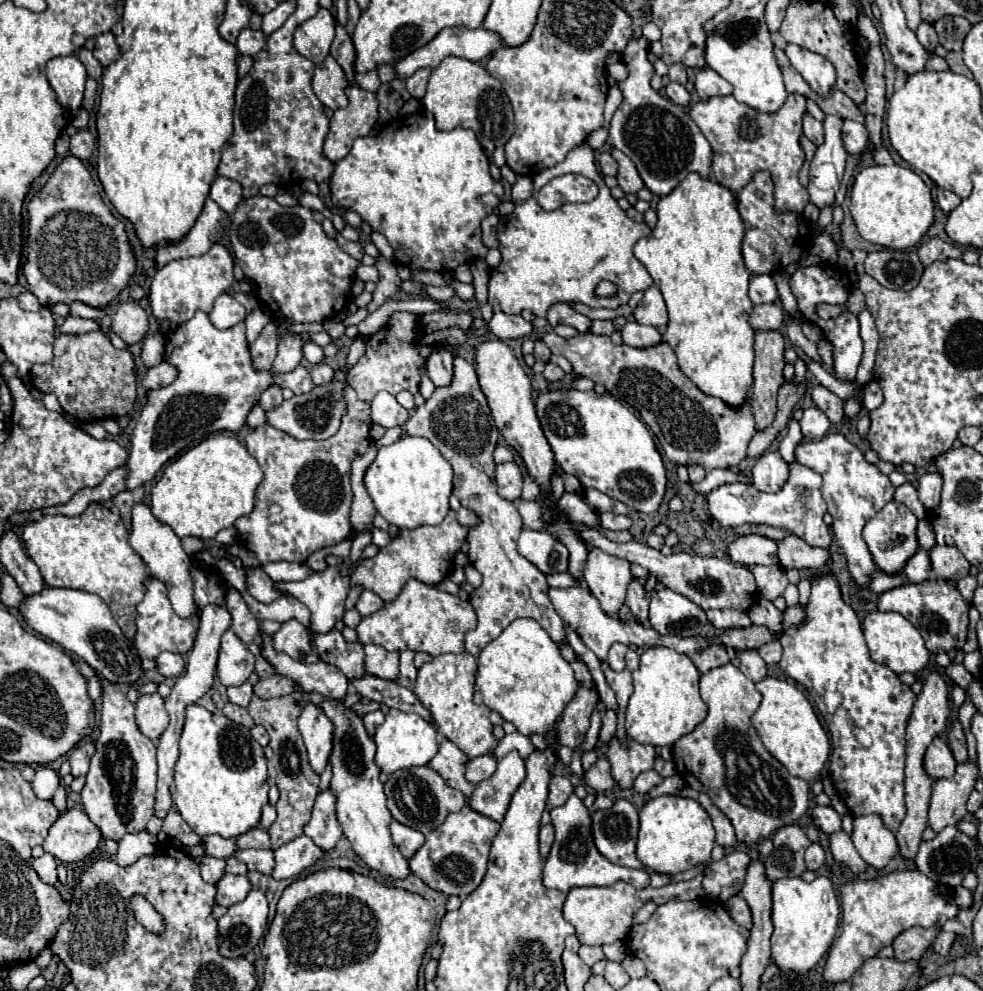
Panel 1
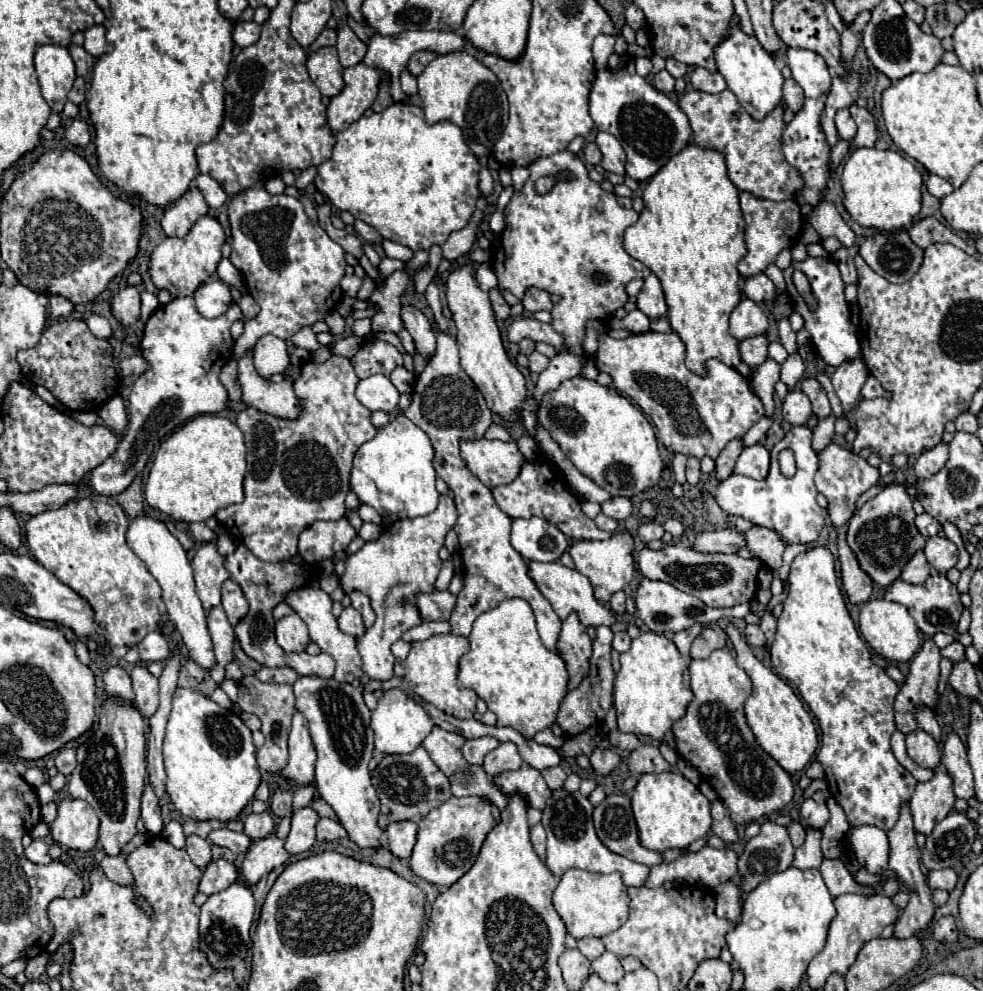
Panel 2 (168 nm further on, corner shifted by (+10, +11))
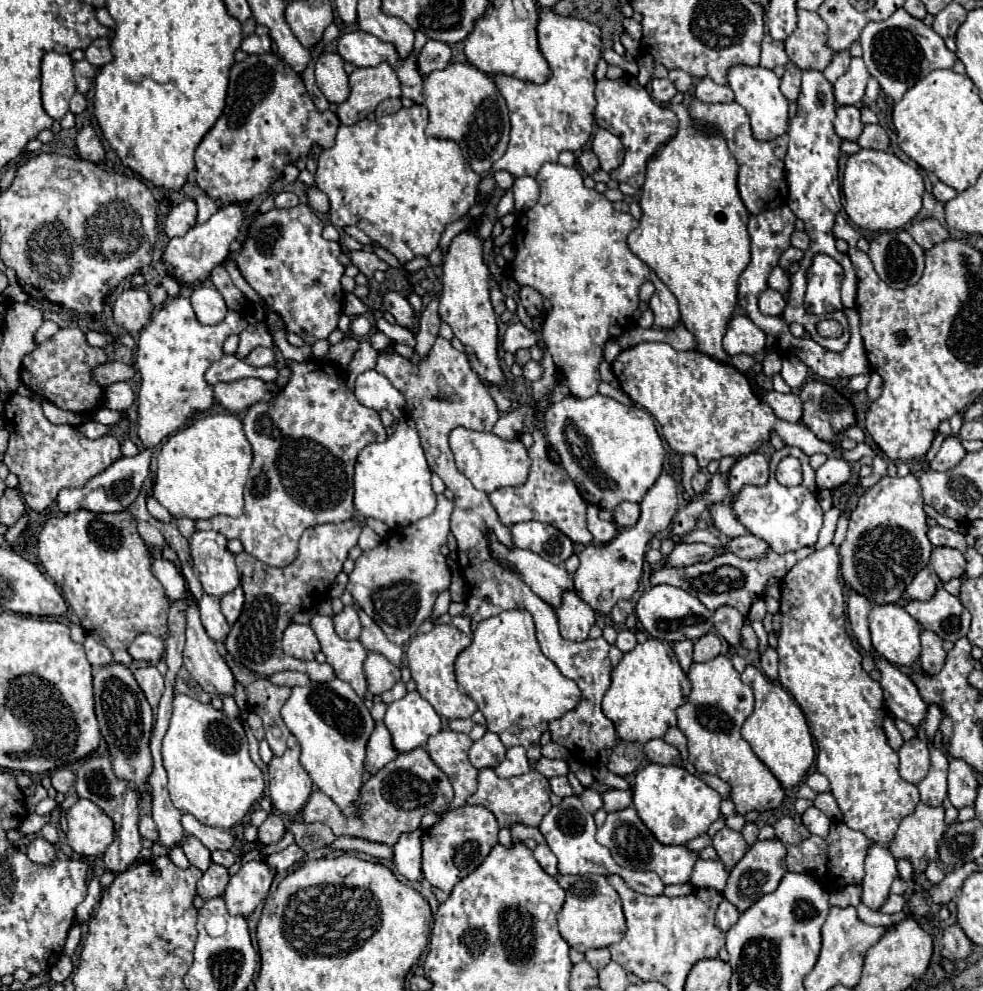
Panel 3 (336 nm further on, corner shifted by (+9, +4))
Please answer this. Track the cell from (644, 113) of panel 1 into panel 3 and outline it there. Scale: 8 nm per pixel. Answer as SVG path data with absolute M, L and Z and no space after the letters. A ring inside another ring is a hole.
M624 73L620 79L602 79L596 83L596 111L594 119L598 127L612 131L620 137L624 145L624 163L610 173L610 177L618 183L628 183L634 189L640 189L646 175L648 161L666 145L678 131L678 117L670 107L662 107L656 103L648 91L638 83L638 79L630 73Z

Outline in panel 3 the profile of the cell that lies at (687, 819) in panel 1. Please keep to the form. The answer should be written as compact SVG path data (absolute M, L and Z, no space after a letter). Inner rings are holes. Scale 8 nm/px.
M650 763L636 773L634 807L642 823L664 845L686 845L708 831L708 827L720 817L720 795L704 785L698 777L690 775L680 765L656 765Z

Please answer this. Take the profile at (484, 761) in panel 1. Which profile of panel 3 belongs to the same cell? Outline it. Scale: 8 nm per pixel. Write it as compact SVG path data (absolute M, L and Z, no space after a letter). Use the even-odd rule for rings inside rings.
M486 733L482 739L478 739L470 751L468 751L468 759L470 763L480 771L486 767L496 767L502 759L504 759L506 747L502 745L500 737L496 733Z

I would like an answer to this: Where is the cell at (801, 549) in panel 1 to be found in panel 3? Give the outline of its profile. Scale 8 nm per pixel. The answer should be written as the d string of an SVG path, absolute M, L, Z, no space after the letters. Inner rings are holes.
M742 535L742 537L734 537L730 543L728 543L728 549L738 555L738 557L744 557L744 559L762 559L764 555L768 555L770 547L768 543L764 543L762 539L754 537L754 535Z

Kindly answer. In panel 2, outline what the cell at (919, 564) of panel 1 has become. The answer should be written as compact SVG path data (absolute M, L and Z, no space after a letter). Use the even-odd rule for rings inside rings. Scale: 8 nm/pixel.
M919 550L909 562L907 566L903 568L901 572L901 580L909 582L909 584L923 584L927 578L929 578L929 564L927 564L927 558L925 554Z

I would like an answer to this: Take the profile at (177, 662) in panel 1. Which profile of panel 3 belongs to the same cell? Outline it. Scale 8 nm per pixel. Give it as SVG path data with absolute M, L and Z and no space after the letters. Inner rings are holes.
M142 633L128 647L128 653L136 661L148 661L148 663L156 665L162 659L162 655L164 655L164 639L148 635L148 633Z

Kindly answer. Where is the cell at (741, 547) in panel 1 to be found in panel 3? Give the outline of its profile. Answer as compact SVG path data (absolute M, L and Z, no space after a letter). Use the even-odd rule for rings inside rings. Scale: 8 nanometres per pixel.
M676 543L674 551L668 555L666 563L672 567L686 567L716 557L716 549L706 543Z

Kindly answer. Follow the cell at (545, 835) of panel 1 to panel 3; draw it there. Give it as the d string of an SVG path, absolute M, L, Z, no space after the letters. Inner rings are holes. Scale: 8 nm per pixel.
M542 843L542 845L536 845L536 849L534 849L534 857L536 857L536 861L540 863L540 867L548 873L548 875L556 875L558 871L556 871L556 855Z

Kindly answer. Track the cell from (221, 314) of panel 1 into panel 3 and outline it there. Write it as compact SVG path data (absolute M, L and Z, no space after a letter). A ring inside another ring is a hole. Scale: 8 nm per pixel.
M204 285L204 287L194 289L190 301L192 301L194 313L202 325L216 325L228 313L224 297L212 285Z

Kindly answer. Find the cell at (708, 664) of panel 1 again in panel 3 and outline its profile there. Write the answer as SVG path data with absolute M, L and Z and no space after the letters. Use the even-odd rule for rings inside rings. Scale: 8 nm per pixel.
M708 633L708 635L694 641L694 661L696 663L710 661L710 659L718 657L724 651L722 647L724 647L722 639L716 633Z

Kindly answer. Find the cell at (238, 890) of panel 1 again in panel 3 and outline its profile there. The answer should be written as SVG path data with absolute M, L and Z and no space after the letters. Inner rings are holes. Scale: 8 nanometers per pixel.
M212 863L208 867L208 871L204 873L204 877L198 881L198 895L208 901L208 899L214 899L214 897L220 897L224 891L226 891L226 885L228 885L228 869L222 867L222 865L216 865Z

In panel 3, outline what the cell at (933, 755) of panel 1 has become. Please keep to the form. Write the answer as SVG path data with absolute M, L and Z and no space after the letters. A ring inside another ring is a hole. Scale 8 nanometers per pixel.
M914 737L902 745L898 751L900 755L900 775L910 783L918 783L926 777L930 769L930 753L926 741Z

